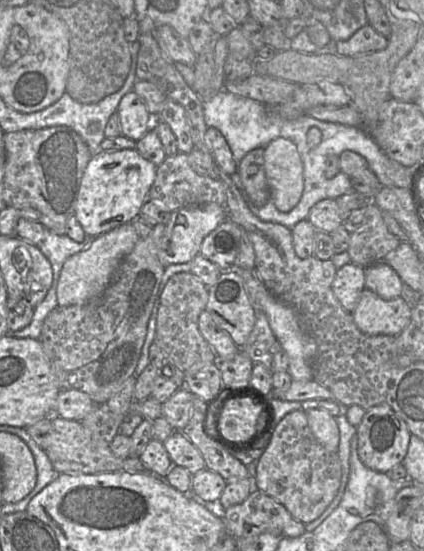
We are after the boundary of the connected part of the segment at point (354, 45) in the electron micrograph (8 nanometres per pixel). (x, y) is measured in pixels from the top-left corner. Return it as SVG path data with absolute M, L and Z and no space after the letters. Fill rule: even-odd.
M369 24L357 30L349 39L334 43L338 55L356 56L383 50L388 39L377 33Z

